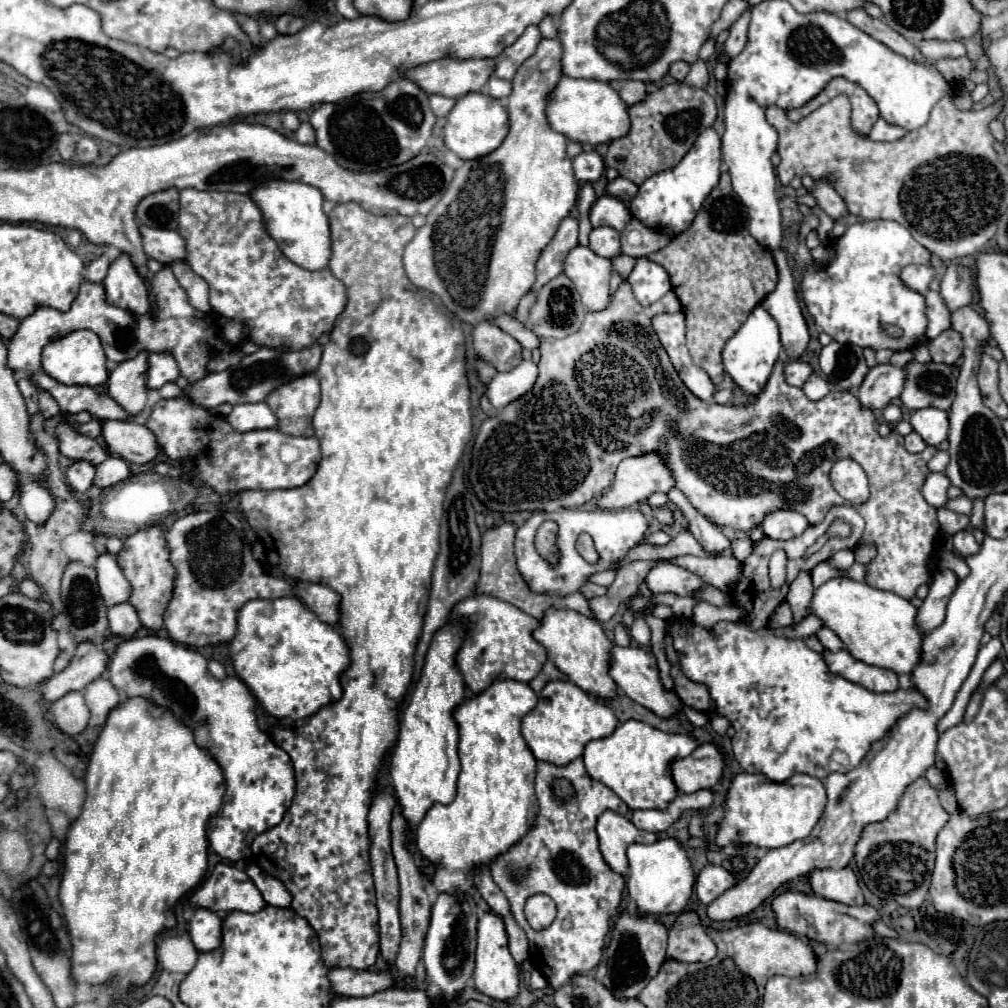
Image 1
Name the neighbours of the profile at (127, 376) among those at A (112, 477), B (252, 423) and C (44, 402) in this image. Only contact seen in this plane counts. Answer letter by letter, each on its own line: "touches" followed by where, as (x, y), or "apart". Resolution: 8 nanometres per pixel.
A: apart
B: apart
C: apart

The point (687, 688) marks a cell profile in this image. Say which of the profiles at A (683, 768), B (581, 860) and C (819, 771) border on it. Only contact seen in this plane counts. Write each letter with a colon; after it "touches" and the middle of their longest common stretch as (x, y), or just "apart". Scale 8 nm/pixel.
A: apart
B: apart
C: touches (687, 677)

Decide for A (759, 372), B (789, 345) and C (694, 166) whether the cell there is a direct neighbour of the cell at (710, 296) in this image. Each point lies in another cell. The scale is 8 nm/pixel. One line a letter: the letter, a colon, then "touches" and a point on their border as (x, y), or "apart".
A: touches (732, 335)
B: touches (777, 276)
C: touches (701, 205)

